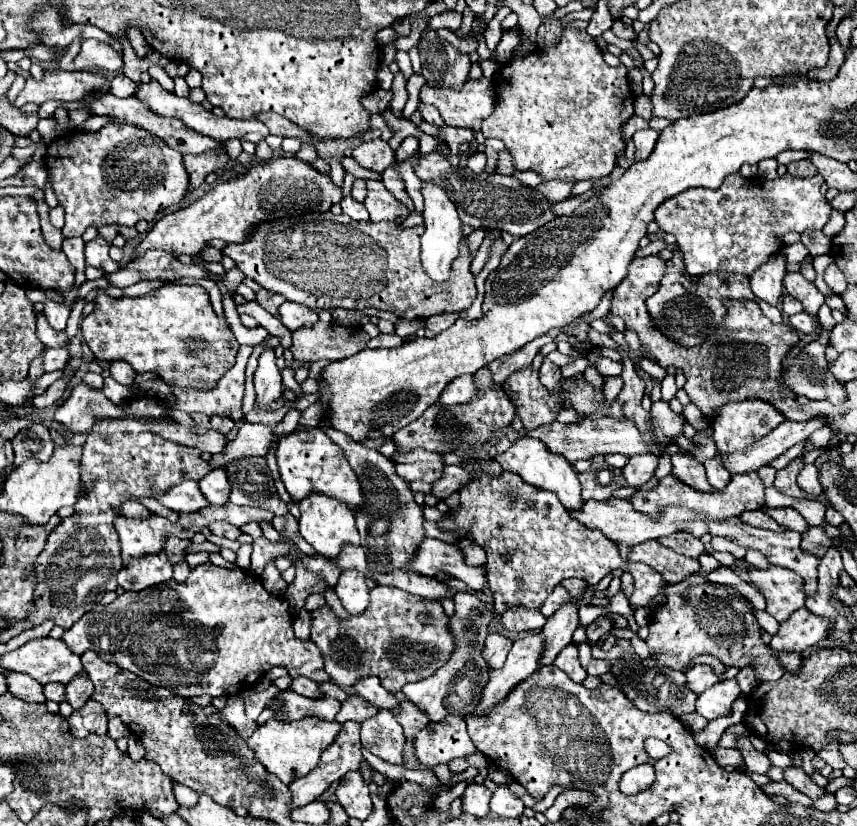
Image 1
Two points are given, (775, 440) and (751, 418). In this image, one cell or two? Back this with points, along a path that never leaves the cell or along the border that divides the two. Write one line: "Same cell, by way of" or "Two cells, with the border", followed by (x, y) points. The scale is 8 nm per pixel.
Two cells, with the border (722, 457), (747, 450), (749, 446), (752, 446), (752, 443), (763, 439), (772, 429), (779, 427), (787, 420)

